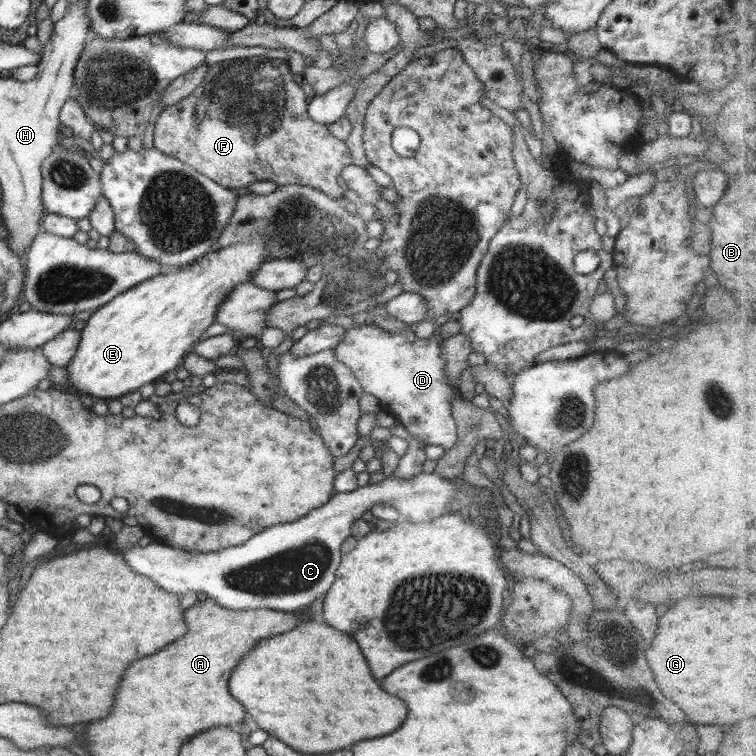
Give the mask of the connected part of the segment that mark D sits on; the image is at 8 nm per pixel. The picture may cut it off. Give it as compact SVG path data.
M375 324L353 325L344 329L339 344L333 349L333 357L351 371L363 393L375 396L379 405L387 406L407 435L447 451L456 441L455 424L450 415L450 398L455 392L450 390L444 377L441 341L445 338L435 336L435 331L422 339L415 337L413 327L389 332Z

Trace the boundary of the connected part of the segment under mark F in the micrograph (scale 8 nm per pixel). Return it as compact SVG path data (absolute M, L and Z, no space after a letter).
M251 56L251 58L245 58L245 60L223 60L223 62L217 62L213 64L211 70L207 70L207 74L201 80L198 88L192 94L189 94L186 98L183 98L177 104L167 106L159 114L159 117L155 120L155 128L153 128L153 146L162 154L169 155L171 158L176 158L179 162L185 163L187 166L195 169L199 174L209 178L209 180L216 182L219 186L224 186L227 189L243 188L250 185L252 182L267 181L273 182L276 185L301 185L311 187L316 191L321 191L326 194L328 198L333 200L339 200L343 195L343 191L337 185L337 176L339 176L341 169L344 166L351 165L351 155L349 155L349 149L345 147L343 141L334 138L326 126L319 125L307 115L307 102L305 102L305 92L301 90L301 86L298 80L290 72L290 67L287 63L278 60L268 59L267 57Z

